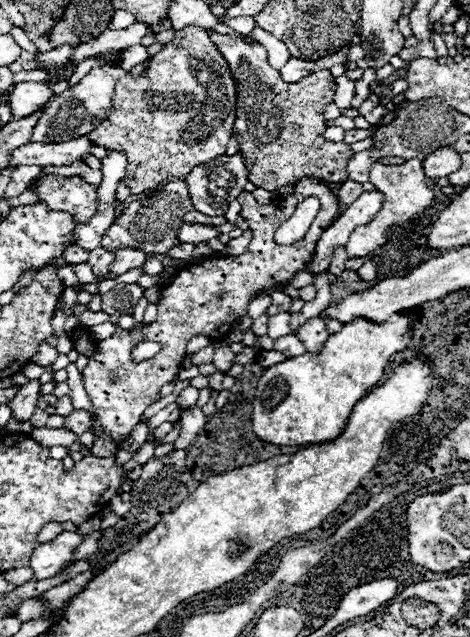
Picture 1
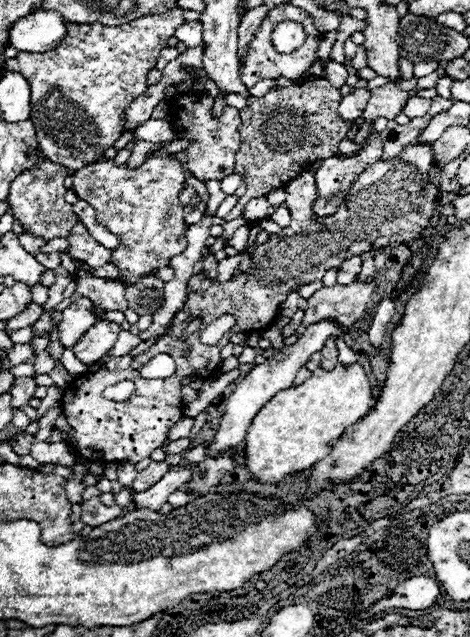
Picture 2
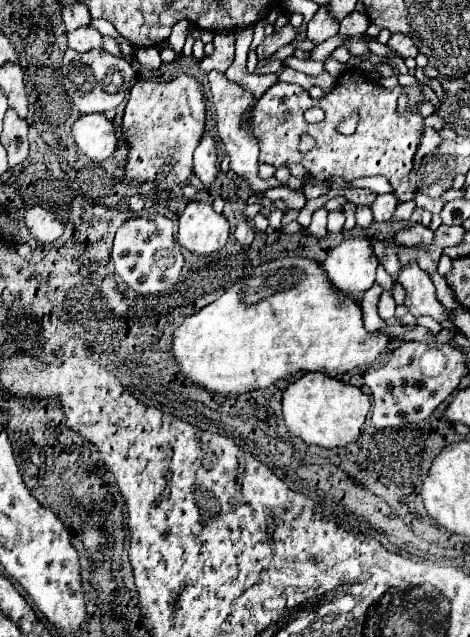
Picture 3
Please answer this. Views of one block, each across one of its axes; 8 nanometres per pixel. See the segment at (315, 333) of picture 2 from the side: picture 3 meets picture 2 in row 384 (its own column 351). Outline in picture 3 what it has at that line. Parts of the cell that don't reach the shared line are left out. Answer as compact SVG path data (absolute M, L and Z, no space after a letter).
M348 238L330 250L322 268L330 282L346 294L362 294L376 280L378 258L368 238Z

